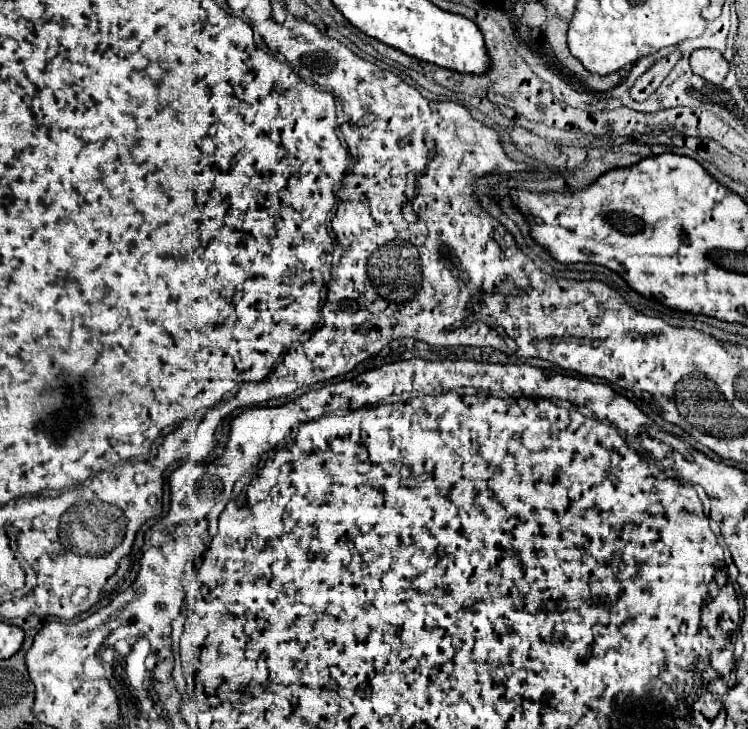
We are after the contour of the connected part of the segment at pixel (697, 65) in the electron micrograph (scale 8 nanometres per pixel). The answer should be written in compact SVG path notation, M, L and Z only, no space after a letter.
M696 49L690 55L690 67L696 75L714 85L720 85L730 71L726 59L716 49Z

